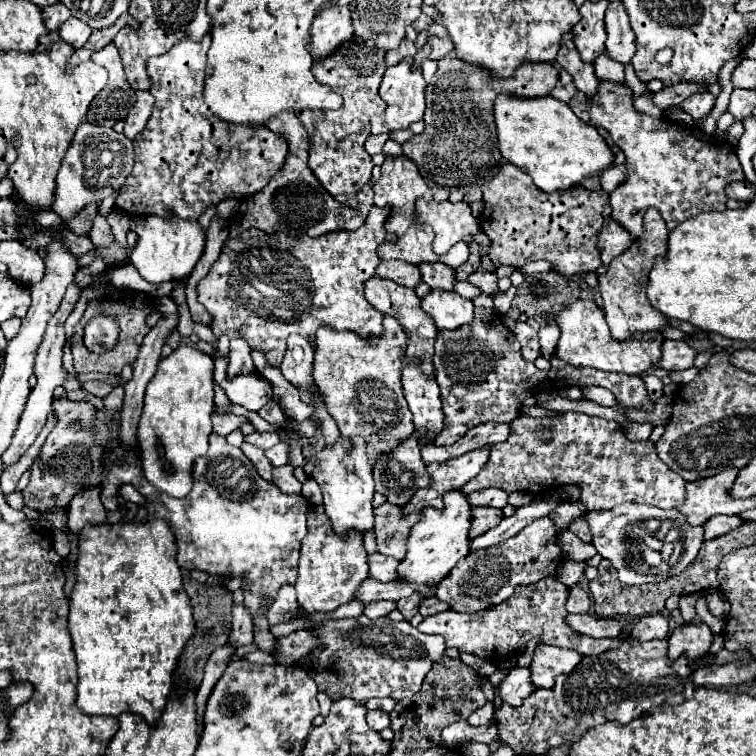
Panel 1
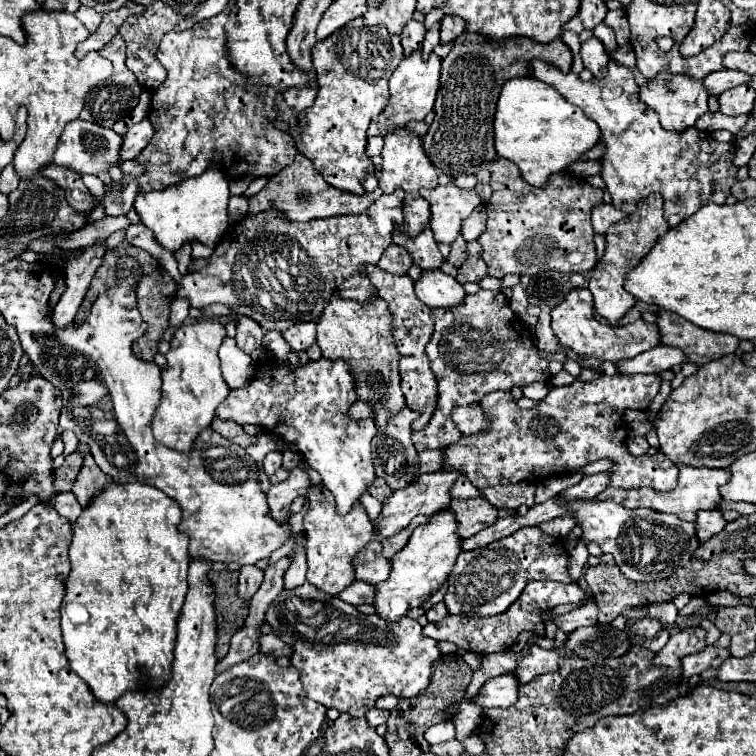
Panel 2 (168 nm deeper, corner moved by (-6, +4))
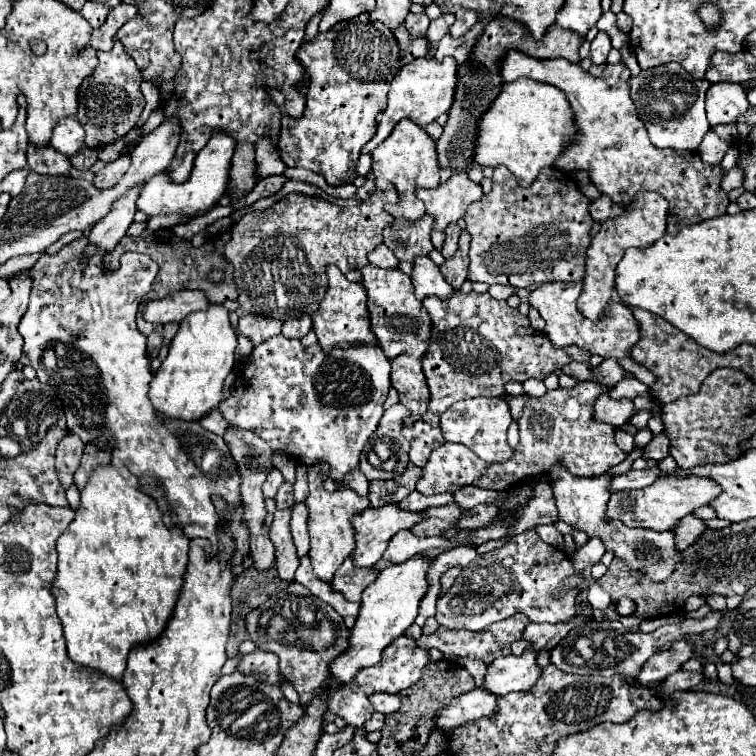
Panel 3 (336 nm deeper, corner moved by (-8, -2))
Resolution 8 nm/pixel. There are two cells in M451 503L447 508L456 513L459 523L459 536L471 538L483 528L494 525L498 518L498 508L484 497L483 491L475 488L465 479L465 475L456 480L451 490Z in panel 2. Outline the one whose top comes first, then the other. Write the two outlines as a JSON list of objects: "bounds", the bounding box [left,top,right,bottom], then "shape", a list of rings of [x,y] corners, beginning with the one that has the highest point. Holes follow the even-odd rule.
[{"bounds":[451,475,484,500],"shape":[[[463,475],[459,480],[456,480],[451,490],[451,497],[453,499],[466,500],[471,498],[482,498],[484,494],[483,491],[478,490],[472,483],[469,483],[469,481],[465,479],[465,475]]]},{"bounds":[447,498,498,538],"shape":[[[471,498],[466,500],[452,499],[447,508],[456,513],[459,523],[459,536],[471,538],[483,528],[494,525],[498,518],[498,508],[486,498]]]}]

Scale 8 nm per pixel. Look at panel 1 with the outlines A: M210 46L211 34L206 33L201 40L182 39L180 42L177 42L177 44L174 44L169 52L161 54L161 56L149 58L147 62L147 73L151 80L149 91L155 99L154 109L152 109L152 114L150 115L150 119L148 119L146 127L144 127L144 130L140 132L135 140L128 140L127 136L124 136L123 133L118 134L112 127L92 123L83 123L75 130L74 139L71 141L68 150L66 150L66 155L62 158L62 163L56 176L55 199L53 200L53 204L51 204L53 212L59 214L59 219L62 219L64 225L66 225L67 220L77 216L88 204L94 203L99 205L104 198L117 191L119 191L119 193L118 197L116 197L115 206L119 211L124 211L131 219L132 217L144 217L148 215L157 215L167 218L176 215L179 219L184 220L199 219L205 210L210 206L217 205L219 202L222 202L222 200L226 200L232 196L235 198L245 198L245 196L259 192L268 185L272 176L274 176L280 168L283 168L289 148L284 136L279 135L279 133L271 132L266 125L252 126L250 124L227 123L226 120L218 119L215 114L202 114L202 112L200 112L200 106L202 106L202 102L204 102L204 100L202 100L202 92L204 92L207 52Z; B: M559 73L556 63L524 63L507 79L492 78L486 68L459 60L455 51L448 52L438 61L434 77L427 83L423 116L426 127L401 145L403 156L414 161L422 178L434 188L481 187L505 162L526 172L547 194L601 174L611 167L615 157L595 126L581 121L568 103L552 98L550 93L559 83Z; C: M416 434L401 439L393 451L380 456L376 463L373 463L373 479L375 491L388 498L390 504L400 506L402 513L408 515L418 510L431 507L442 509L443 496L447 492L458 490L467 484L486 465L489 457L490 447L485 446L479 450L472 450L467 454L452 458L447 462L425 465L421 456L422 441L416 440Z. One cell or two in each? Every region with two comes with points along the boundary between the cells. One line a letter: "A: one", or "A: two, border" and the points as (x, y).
A: two, border (133, 141), (133, 166), (119, 191)
B: two, border (549, 95), (521, 97), (501, 92), (493, 100), (492, 114), (497, 147), (506, 161)
C: two, border (426, 465), (425, 471), (429, 475), (428, 486), (418, 490), (407, 502), (400, 506)

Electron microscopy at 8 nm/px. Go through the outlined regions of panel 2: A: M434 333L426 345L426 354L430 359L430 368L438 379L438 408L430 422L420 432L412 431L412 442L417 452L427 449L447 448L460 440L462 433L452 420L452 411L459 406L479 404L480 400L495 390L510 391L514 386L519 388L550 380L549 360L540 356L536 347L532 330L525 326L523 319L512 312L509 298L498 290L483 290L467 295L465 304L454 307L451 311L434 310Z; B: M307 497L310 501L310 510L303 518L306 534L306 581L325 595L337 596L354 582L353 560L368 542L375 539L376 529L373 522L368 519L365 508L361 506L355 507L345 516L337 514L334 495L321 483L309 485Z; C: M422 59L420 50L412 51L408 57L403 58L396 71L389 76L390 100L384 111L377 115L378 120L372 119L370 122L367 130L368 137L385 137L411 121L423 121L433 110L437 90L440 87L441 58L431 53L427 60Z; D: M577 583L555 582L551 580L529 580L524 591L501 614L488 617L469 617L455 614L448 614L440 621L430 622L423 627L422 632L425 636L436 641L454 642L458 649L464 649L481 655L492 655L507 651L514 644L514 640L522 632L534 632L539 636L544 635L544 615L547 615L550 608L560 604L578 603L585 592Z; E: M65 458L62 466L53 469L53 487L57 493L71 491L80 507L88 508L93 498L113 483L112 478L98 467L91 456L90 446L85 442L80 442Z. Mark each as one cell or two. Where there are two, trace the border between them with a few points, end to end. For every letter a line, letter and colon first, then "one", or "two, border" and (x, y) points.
A: one
B: one
C: one
D: one
E: two, border (90, 455), (83, 459), (71, 491)

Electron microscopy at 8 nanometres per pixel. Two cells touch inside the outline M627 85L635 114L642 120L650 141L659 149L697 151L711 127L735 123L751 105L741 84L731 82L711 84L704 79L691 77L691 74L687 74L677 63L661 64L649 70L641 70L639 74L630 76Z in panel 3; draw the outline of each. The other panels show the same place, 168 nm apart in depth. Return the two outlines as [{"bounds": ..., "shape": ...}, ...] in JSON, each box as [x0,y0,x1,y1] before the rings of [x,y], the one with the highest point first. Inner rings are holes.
[{"bounds":[627,63,711,151],"shape":[[[668,63],[631,75],[627,85],[635,114],[642,120],[656,148],[697,151],[702,139],[711,130],[705,111],[705,96],[710,86],[708,81],[691,77],[677,63]]]},{"bounds":[705,83,750,127],"shape":[[[710,83],[705,96],[705,111],[710,127],[735,123],[749,110],[750,105],[746,90],[739,83]]]}]

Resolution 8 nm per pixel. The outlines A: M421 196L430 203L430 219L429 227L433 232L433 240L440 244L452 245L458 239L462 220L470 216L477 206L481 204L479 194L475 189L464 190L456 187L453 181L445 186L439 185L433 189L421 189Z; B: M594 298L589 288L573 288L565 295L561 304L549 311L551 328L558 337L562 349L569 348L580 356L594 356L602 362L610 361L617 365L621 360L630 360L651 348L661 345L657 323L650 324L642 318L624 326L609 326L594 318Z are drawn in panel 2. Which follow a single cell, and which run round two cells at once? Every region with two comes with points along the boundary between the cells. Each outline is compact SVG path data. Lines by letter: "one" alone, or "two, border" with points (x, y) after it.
A: one
B: one

